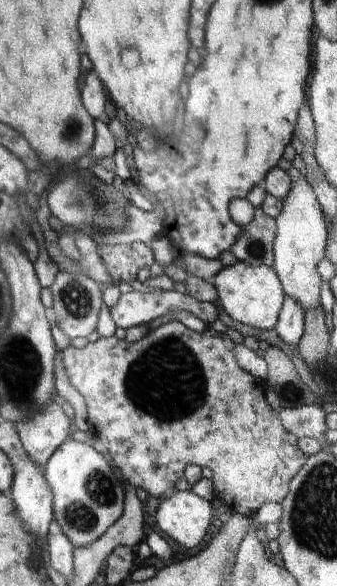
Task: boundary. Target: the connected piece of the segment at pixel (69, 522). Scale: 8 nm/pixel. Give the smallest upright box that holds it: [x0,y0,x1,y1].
[45,437,124,549]

